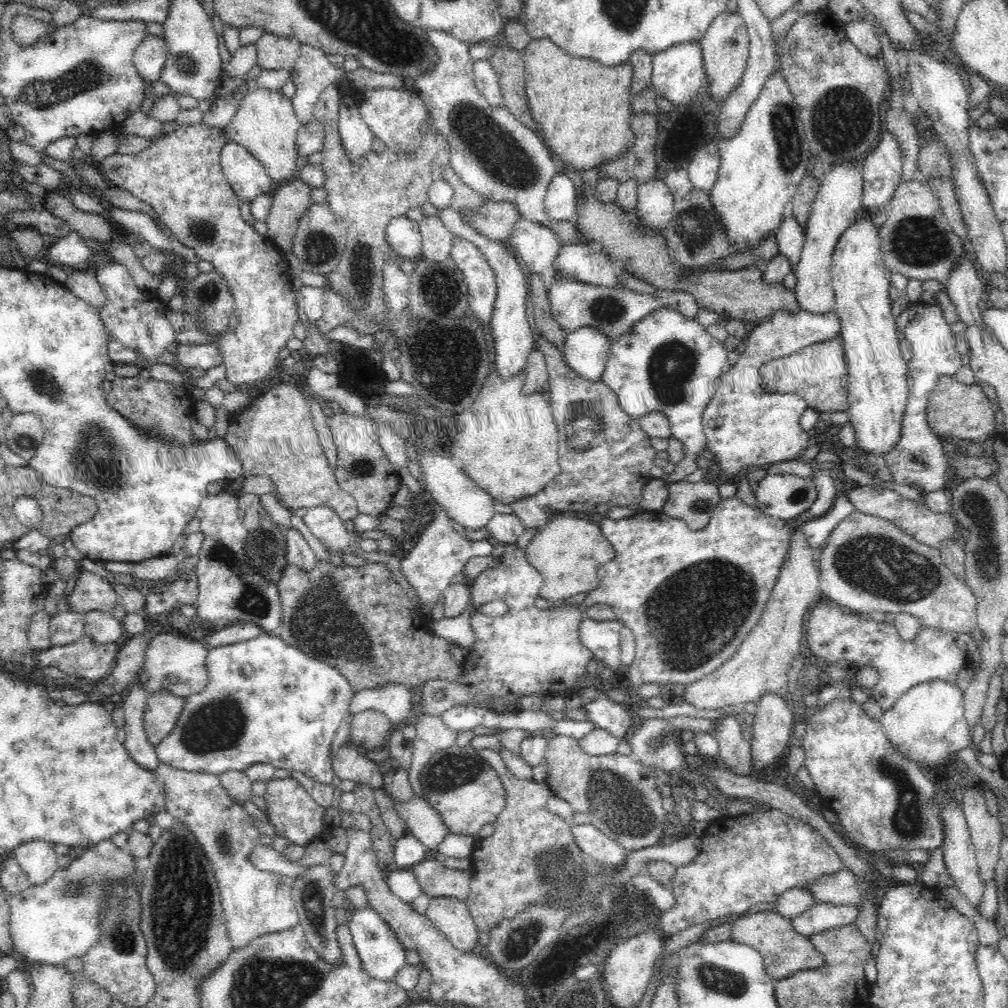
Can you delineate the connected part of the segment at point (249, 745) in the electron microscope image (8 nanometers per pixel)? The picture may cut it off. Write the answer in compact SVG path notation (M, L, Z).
M261 634L248 641L217 646L210 649L207 657L207 670L209 675L208 685L200 693L192 694L184 698L186 699L186 703L176 727L154 748L162 763L188 772L216 773L218 776L223 772L228 772L228 770L245 772L248 766L256 763L270 764L276 768L303 772L307 777L314 779L317 783L331 785L335 774L332 768L333 757L330 756L330 743L334 736L336 736L338 728L342 725L342 720L349 713L349 706L354 696L350 683L348 683L348 680L342 676L338 669L306 655L298 648L295 648L295 646L286 644L286 642L282 641L276 635Z

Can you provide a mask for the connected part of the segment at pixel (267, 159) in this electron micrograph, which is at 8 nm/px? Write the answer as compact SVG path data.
M253 86L242 97L232 120L223 128L223 131L227 138L227 142L241 144L250 154L252 154L252 156L254 156L254 158L256 158L256 160L258 160L258 162L264 165L264 169L276 186L284 183L286 180L290 181L290 178L292 178L295 173L298 157L296 150L296 135L298 134L300 126L301 122L296 116L292 101L288 97L282 95L280 89L271 91L266 88Z

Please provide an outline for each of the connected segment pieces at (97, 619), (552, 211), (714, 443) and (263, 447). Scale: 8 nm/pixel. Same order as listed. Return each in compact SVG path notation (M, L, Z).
M91 610L84 613L85 633L97 644L121 643L123 624L110 612Z
M557 174L547 187L544 207L548 218L561 222L560 220L575 221L578 203L576 201L576 187L570 177Z
M780 310L771 314L768 320L758 323L754 329L746 334L743 341L745 350L739 356L737 362L728 368L718 380L716 380L716 394L712 396L708 406L702 414L703 431L707 438L707 453L713 462L713 468L725 478L737 480L737 474L748 466L748 470L763 468L768 464L776 464L786 460L800 460L800 456L808 448L808 433L800 427L800 417L809 406L808 403L796 393L773 393L762 387L762 375L760 367L770 360L790 356L794 352L800 352L802 348L811 344L818 344L832 337L840 335L841 322L836 312L824 315L812 315L806 311L798 313L790 310Z
M275 382L252 398L244 412L232 416L224 440L238 456L246 476L272 479L274 493L287 509L326 506L342 520L353 520L359 513L356 501L337 483L334 470L324 455L311 409L297 386Z

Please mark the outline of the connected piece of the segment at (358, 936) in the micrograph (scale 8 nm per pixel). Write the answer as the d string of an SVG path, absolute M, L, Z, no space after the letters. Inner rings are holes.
M369 905L363 909L355 909L352 919L345 926L350 928L352 940L361 960L362 970L370 977L376 980L385 980L394 982L398 970L406 963L404 951L405 948L397 939L396 933L388 927L382 917Z

